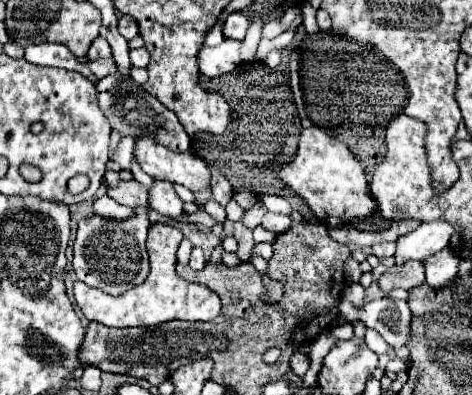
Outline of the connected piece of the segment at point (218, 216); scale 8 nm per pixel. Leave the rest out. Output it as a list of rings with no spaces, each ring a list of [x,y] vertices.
[[[210,199],[206,205],[204,205],[204,211],[208,213],[208,215],[212,215],[216,221],[218,221],[218,225],[220,227],[224,227],[224,221],[226,221],[226,213],[224,213],[224,209],[214,201],[214,199]]]

